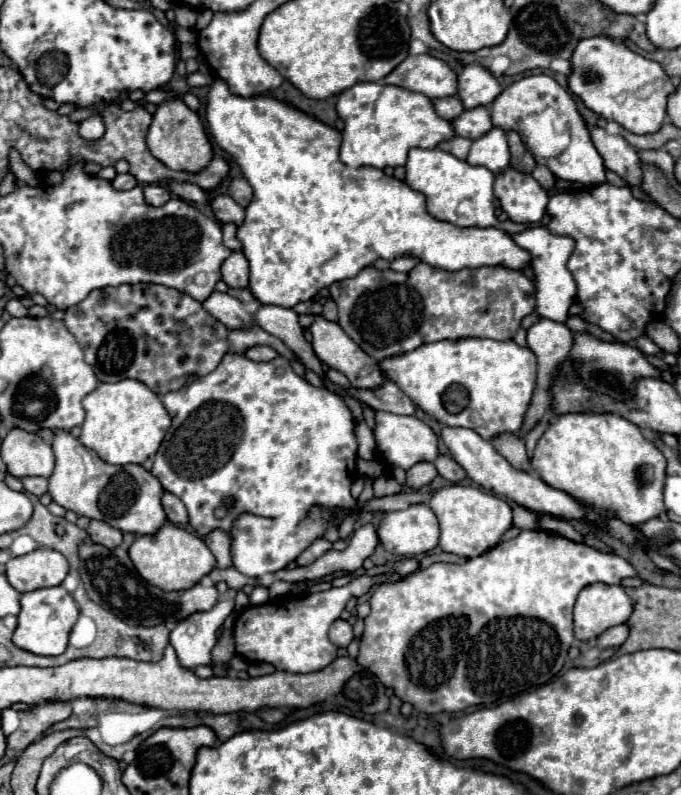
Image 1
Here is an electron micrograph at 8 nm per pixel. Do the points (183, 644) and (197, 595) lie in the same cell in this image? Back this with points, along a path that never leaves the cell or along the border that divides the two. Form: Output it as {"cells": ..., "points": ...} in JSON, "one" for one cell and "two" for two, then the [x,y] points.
{"cells":"two","points":[[173,625],[198,612],[212,610],[220,598]]}

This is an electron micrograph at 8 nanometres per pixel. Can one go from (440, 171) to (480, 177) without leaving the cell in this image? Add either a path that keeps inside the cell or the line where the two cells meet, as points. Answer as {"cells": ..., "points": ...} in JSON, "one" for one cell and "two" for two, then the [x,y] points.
{"cells":"one","points":[[443,183],[468,183],[470,175]]}

